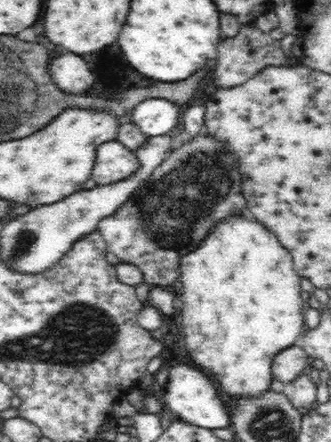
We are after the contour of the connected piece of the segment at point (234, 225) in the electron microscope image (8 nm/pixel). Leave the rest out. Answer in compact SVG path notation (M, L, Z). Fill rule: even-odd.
M239 213L238 215L229 215L221 219L213 228L212 231L205 235L205 238L198 244L196 249L193 249L189 254L181 256L179 262L180 275L178 281L181 285L181 302L178 304L181 307L181 324L183 324L183 334L185 334L185 346L189 356L199 369L205 371L207 375L213 376L213 381L219 382L221 390L227 392L231 400L237 400L241 397L261 397L263 392L271 390L269 388L272 376L271 363L272 358L284 348L289 348L297 344L303 334L307 330L304 313L306 304L301 299L301 277L295 270L293 259L290 253L281 245L281 241L277 239L275 233L271 233L261 221L253 219L247 213Z

